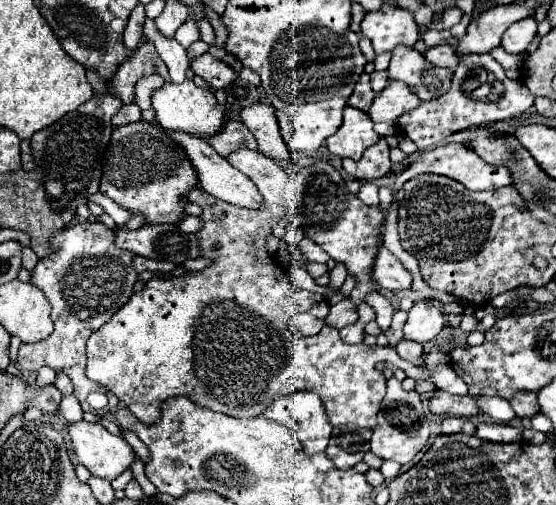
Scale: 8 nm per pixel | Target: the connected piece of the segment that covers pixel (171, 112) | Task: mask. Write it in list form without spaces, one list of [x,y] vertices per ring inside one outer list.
[[[189,79],[183,81],[181,85],[165,83],[161,89],[157,89],[153,93],[153,109],[157,111],[157,123],[169,131],[183,131],[195,137],[211,137],[223,131],[223,119],[225,119],[223,105],[215,99],[213,91],[201,89]]]

